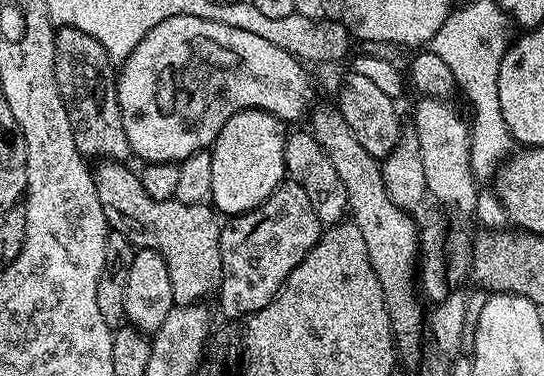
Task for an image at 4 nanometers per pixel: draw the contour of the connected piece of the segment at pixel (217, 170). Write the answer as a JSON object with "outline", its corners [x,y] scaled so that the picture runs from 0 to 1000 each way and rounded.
{"outline":[[[458,285],[412,322],[412,343],[384,394],[390,418],[390,503],[384,537],[415,577],[471,556],[528,473],[522,386],[529,338],[502,295]]]}

